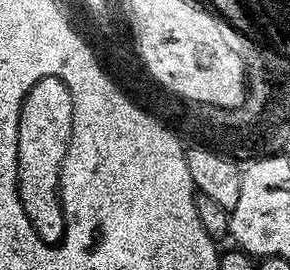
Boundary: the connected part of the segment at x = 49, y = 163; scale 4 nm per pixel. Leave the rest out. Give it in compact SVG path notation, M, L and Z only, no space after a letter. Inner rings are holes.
M43 78L27 94L17 127L17 193L19 202L39 238L45 244L59 244L65 233L65 215L61 209L61 167L73 133L73 103L67 86L59 78Z

